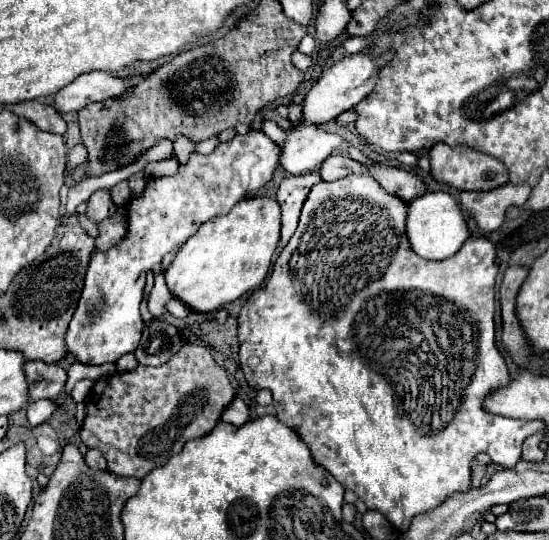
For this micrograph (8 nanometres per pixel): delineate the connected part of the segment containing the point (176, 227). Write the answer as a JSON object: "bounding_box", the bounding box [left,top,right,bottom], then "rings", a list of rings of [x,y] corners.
{"bounding_box":[66,129,280,365],"rings":[[[250,129],[246,135],[236,135],[234,139],[220,143],[210,155],[200,155],[194,151],[188,163],[180,165],[178,173],[172,177],[148,177],[144,193],[138,197],[132,195],[132,199],[128,201],[126,207],[128,227],[124,239],[114,247],[110,247],[108,251],[94,251],[90,257],[90,265],[84,277],[84,289],[66,333],[68,353],[74,355],[74,359],[78,359],[84,365],[116,363],[122,355],[134,353],[144,329],[144,321],[140,317],[140,301],[146,283],[146,273],[150,269],[156,269],[166,253],[182,247],[184,241],[200,229],[200,225],[204,225],[212,217],[228,213],[236,203],[246,199],[248,193],[262,189],[278,169],[278,161],[280,161],[280,145],[272,143],[270,137],[266,137],[262,131]]]}

